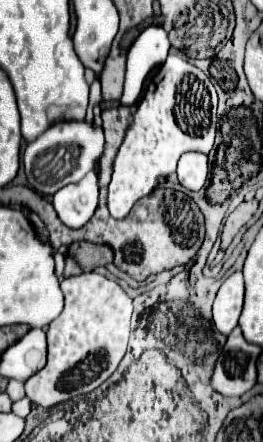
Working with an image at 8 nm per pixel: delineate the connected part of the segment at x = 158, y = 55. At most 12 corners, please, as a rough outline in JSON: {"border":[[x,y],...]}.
{"border":[[147,26],[131,44],[131,86],[143,86],[149,72],[169,54],[163,26]]}

